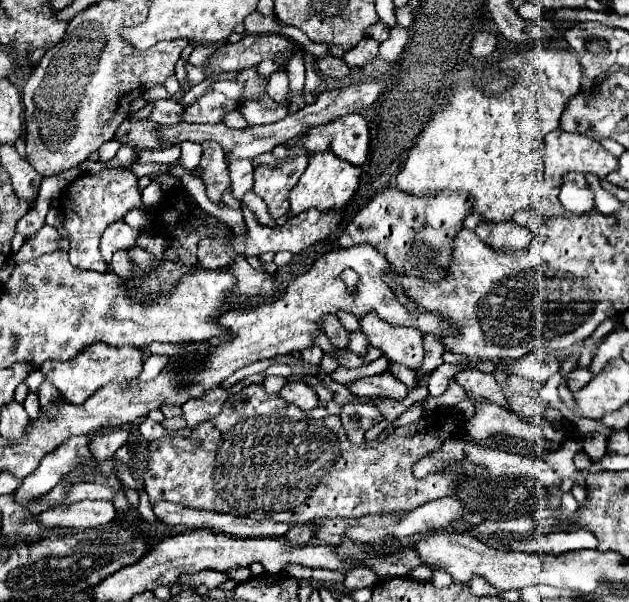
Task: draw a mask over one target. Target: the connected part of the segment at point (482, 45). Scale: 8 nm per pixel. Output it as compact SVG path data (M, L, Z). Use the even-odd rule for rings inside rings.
M478 33L476 39L472 41L472 49L470 53L476 57L476 59L484 59L484 57L490 57L494 51L496 51L496 37L494 35L486 35L486 33Z

